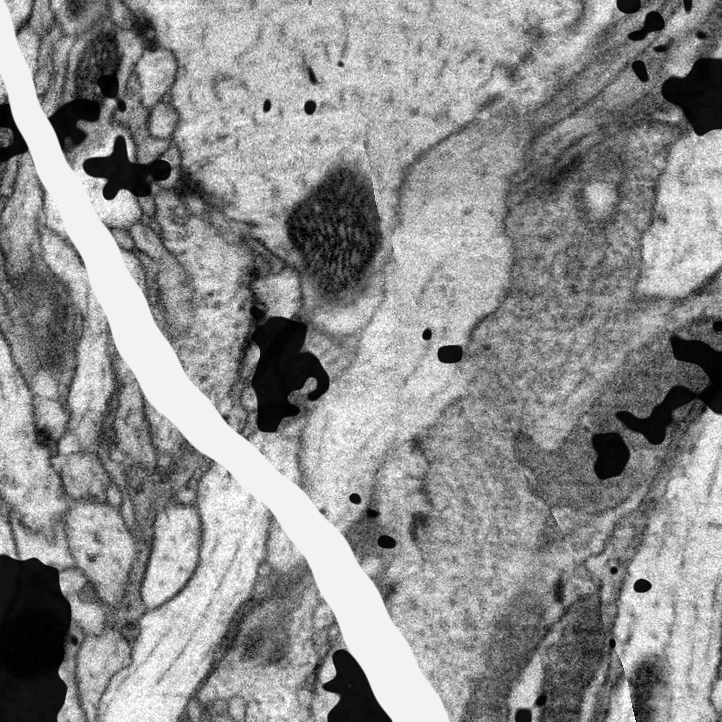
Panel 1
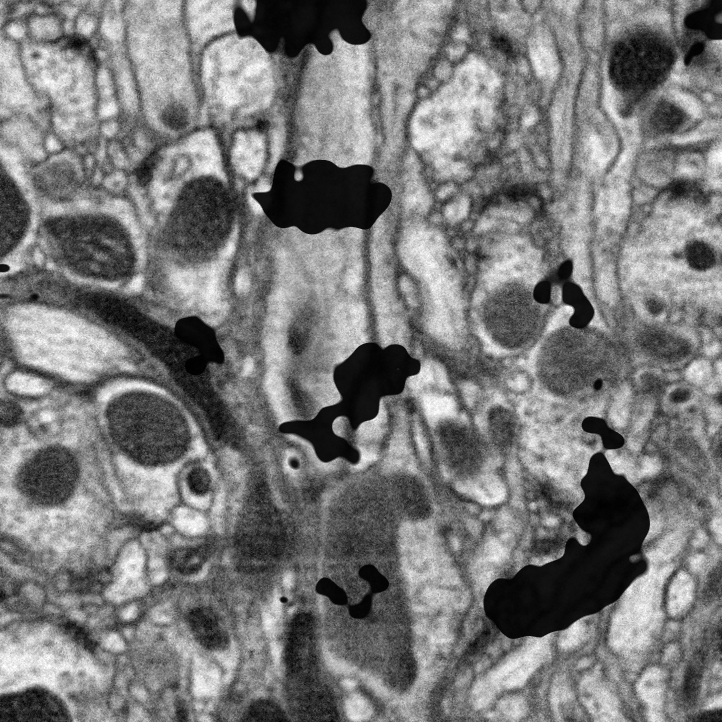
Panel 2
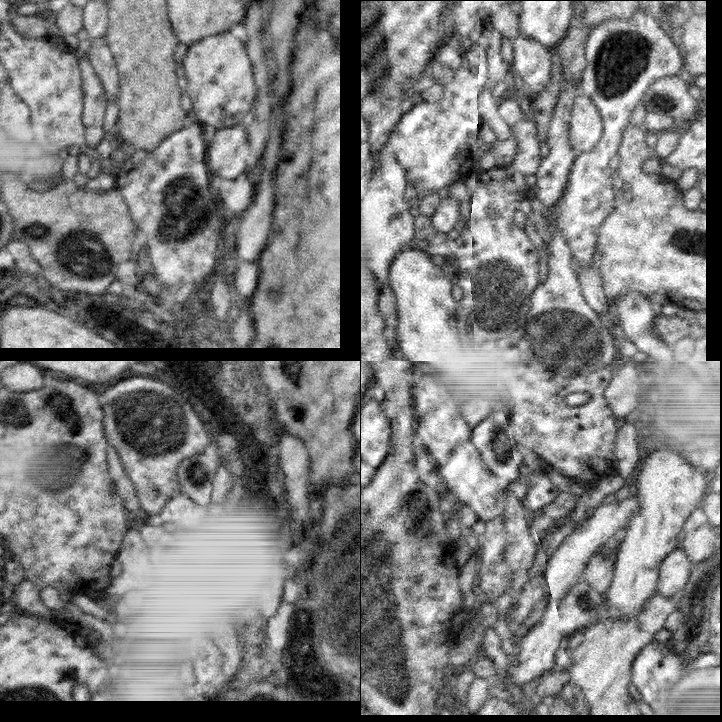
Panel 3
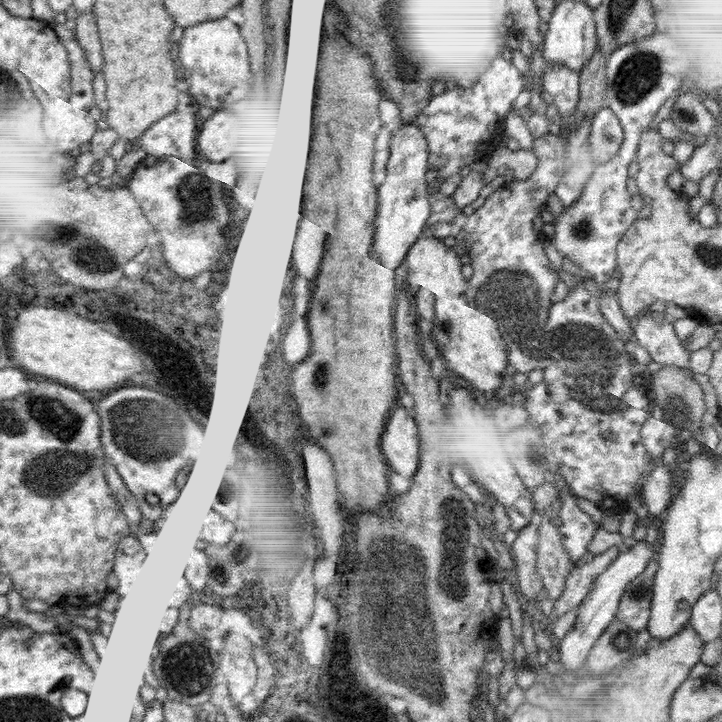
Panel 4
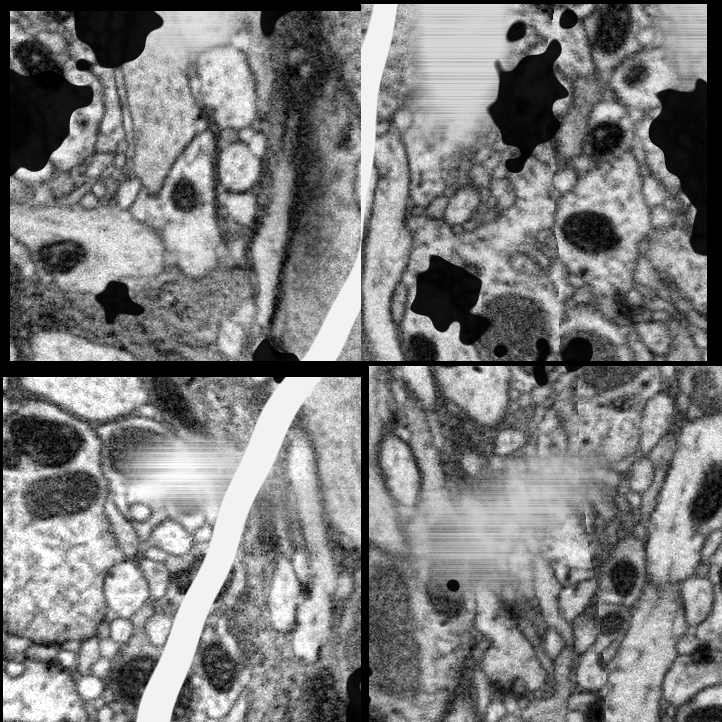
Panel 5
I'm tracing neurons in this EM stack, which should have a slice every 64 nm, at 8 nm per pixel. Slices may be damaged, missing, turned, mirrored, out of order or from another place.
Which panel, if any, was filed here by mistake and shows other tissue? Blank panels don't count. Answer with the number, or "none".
1

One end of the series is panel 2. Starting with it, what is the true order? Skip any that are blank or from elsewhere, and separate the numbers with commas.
2, 3, 4, 5

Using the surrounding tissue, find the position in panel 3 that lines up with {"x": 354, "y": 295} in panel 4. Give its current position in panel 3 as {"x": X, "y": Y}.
{"x": 303, "y": 284}

